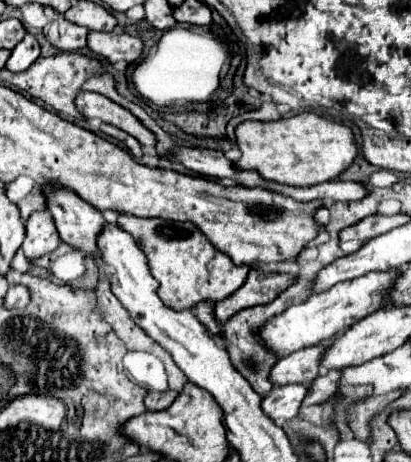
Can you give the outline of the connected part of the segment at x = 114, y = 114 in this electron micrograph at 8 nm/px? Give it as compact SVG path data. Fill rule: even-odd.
M80 92L76 96L76 106L86 118L100 118L106 124L128 132L142 146L156 146L156 134L150 132L130 110L118 106L110 98L98 92Z

